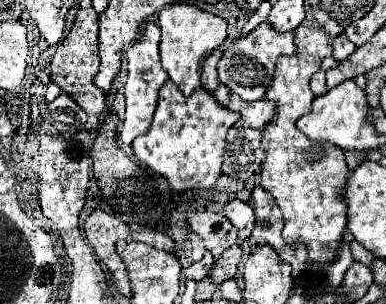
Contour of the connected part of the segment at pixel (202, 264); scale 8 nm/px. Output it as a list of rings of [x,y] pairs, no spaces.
[[[206,252],[200,262],[194,262],[194,264],[184,272],[184,278],[186,278],[186,280],[196,280],[196,282],[204,280],[204,278],[210,274],[212,262],[214,262],[214,256],[212,256],[210,252]]]

